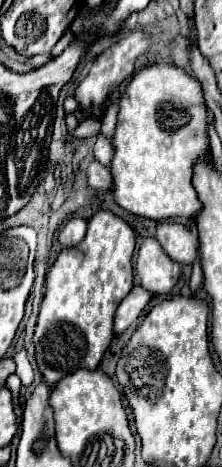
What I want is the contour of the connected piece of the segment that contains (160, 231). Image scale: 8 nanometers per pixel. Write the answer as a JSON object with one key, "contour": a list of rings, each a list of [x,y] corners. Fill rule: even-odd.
{"contour":[[[161,222],[155,228],[155,240],[163,246],[167,256],[177,262],[191,264],[199,254],[197,234],[177,222]]]}

